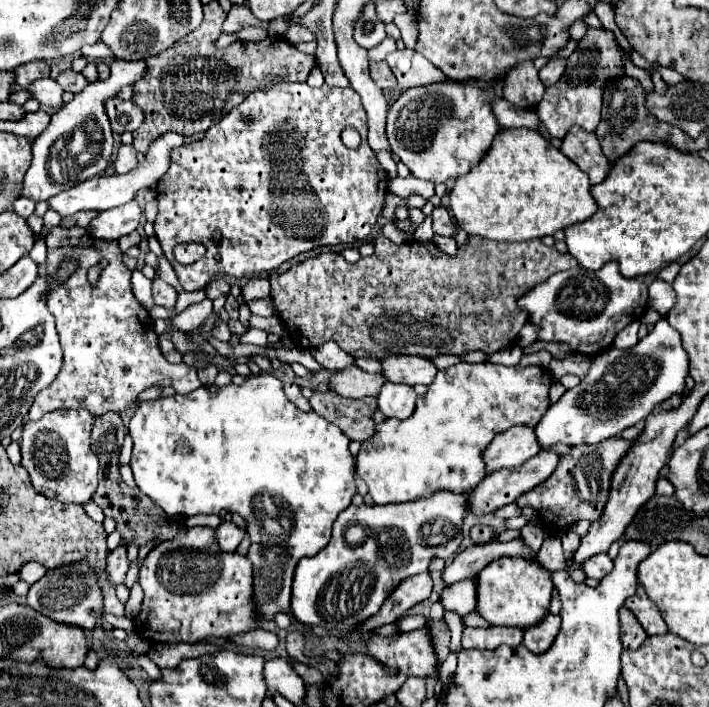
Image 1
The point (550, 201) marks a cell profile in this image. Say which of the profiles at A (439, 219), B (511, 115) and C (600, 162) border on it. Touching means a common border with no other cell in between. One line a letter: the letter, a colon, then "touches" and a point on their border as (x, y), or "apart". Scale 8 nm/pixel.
A: touches (448, 210)
B: touches (520, 127)
C: touches (576, 165)

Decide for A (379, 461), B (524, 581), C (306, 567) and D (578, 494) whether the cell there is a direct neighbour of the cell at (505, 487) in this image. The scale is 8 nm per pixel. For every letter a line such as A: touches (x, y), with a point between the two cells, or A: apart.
A: touches (478, 484)
B: apart
C: touches (467, 502)
D: touches (541, 482)

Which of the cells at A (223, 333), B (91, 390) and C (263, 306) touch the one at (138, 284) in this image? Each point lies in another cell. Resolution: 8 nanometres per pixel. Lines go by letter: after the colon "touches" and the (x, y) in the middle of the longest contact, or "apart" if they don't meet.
A: apart
B: touches (134, 296)
C: apart

